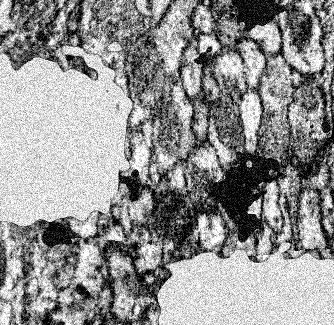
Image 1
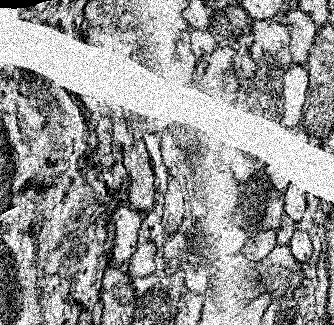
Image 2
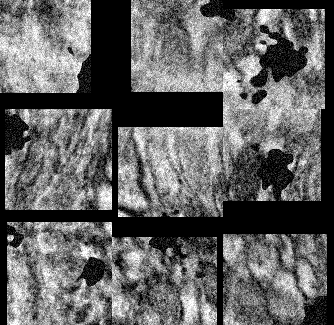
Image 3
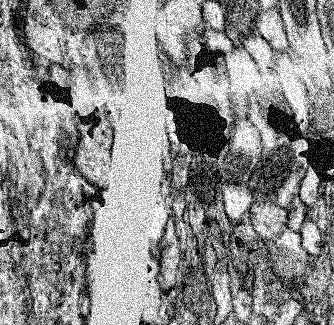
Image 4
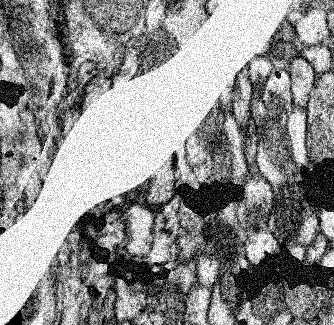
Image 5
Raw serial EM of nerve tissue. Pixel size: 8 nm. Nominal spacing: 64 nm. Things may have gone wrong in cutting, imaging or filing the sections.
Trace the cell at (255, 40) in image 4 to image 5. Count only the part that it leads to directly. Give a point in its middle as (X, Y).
(303, 81)

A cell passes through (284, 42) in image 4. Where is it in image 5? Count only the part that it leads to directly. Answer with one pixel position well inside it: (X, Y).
(322, 59)

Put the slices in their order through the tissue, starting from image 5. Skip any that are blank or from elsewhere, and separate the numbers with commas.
5, 2, 1, 3, 4

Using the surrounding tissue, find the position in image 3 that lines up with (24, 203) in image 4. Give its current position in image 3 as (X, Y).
(30, 187)

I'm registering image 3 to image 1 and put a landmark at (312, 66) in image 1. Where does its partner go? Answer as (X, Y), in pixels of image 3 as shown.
(319, 73)

